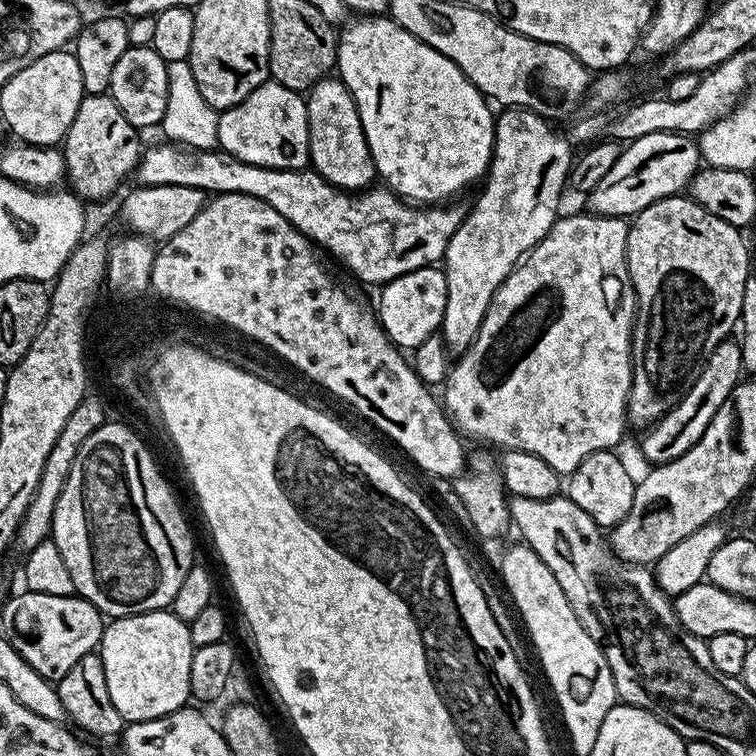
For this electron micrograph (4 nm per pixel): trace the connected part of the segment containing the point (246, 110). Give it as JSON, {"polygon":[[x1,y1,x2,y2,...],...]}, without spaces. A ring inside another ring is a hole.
{"polygon":[[275,82,258,86,239,106,219,113,217,142,223,151,247,164,295,172,307,169,310,130,305,97]]}

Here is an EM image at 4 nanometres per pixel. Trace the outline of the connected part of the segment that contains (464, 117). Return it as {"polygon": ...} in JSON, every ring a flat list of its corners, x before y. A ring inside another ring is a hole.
{"polygon":[[387,15,353,19,343,31,338,36,335,71,358,106,377,177,397,196,417,206,451,201,475,180,483,181,492,163,496,121,494,112,488,109,489,101,468,81,466,74,446,54,438,54,434,46,426,46,426,42,402,30]]}

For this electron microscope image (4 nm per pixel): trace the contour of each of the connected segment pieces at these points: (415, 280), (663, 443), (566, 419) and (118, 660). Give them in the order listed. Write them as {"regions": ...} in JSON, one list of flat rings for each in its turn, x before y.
{"regions":[[[439,267,419,268,410,274,402,274,380,292,378,319,388,339,401,350,415,350,426,338,441,331,446,310,446,278]],[[729,338,721,340,719,346,710,354,710,358,704,363,704,369,698,374,694,386,682,399,680,399,661,420,656,421,643,433,644,441,640,444,640,452,649,461,649,465,665,464,674,458,682,458,702,434,706,434,706,426,710,426,710,418,718,414,718,406,730,398,737,384,742,379,744,367,742,366,742,354,739,343]],[[564,216,538,242,536,247,513,268,512,273,498,286,486,318,474,338,474,342,451,365,446,387,443,389,442,404,450,413,450,419,465,437,473,436,476,440,485,440,488,444,497,444,500,450,529,452,537,455,559,474,570,474,582,461,595,452,607,452,615,449,616,443,624,436,628,395,632,385,632,326,636,323,636,291,632,289,632,280,628,276,628,229,627,219,618,216]],[[161,610,158,612,143,612,142,614,134,614,133,616,118,616,107,621,104,636,100,640,98,649,102,658,102,670,106,670,106,687,110,689,110,702,114,702,114,710,118,710,118,714,122,714,125,722,154,720,169,715,172,711,185,707,190,700,190,662,192,661,192,653,194,651,190,642,190,630,185,621,176,617,175,611]]]}

